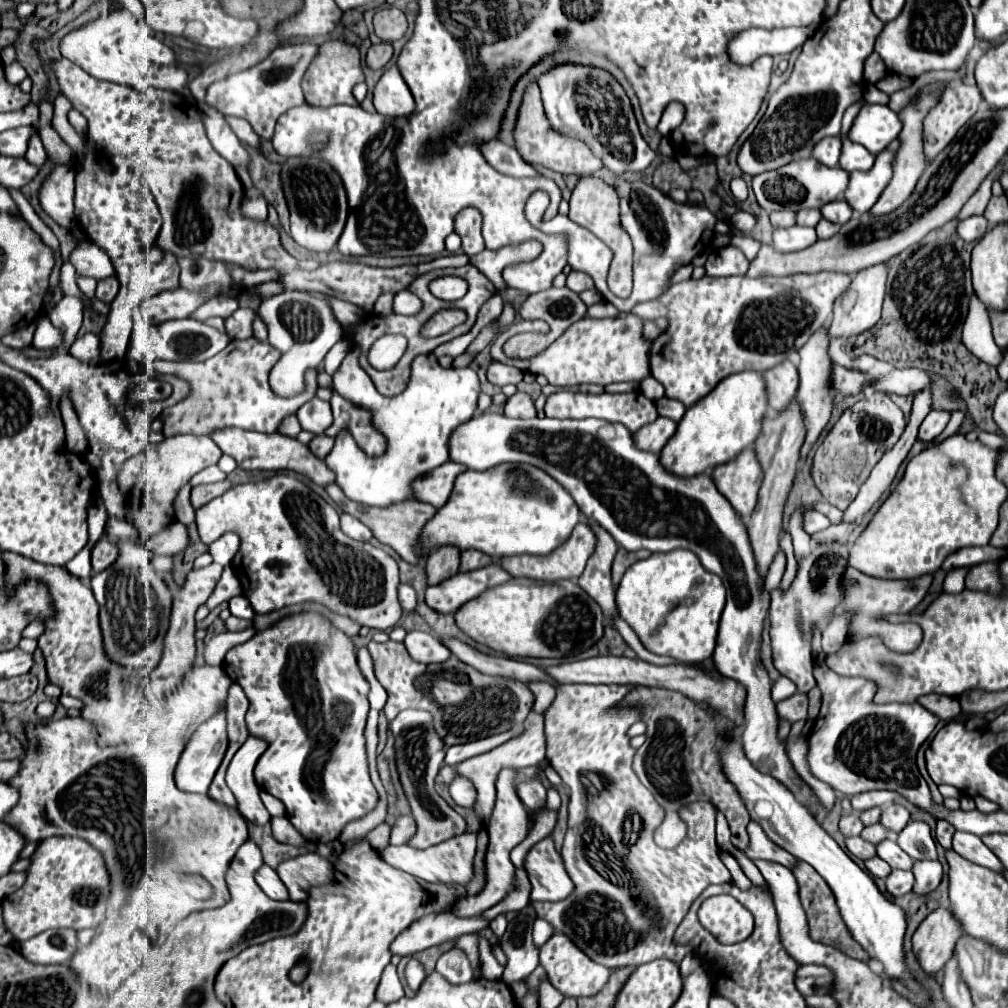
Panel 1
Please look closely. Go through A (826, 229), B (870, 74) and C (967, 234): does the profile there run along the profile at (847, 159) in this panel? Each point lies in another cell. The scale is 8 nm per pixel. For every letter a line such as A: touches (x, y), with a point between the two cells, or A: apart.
A: apart
B: apart
C: apart

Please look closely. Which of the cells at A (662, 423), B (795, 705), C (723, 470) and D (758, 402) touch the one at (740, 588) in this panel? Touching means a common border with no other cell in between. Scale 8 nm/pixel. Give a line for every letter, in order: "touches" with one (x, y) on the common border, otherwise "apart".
A: touches (640, 447)
B: touches (776, 711)
C: touches (725, 497)
D: touches (677, 472)

